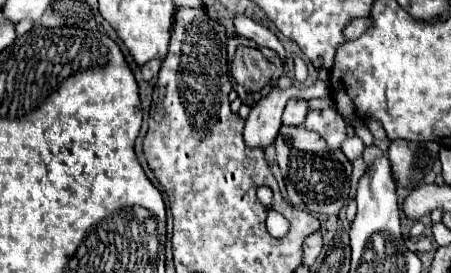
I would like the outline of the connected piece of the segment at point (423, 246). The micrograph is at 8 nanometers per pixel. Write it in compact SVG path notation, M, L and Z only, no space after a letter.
M404 236L406 247L413 252L427 252L433 247L432 238L422 238L418 242L413 243L409 241L407 236Z

